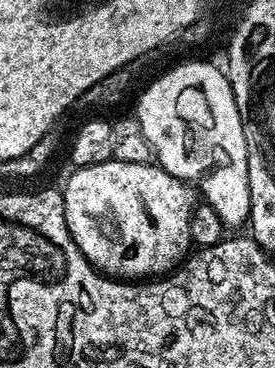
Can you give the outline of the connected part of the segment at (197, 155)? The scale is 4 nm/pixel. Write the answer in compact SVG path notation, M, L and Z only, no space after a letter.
M200 60L170 68L157 75L139 93L140 105L134 109L134 115L142 126L142 134L146 134L146 142L150 142L152 147L155 163L174 178L195 186L203 203L214 206L214 210L218 210L218 218L222 218L229 229L238 227L240 223L243 225L250 214L248 147L228 77L221 69L219 72L214 65L203 64Z

